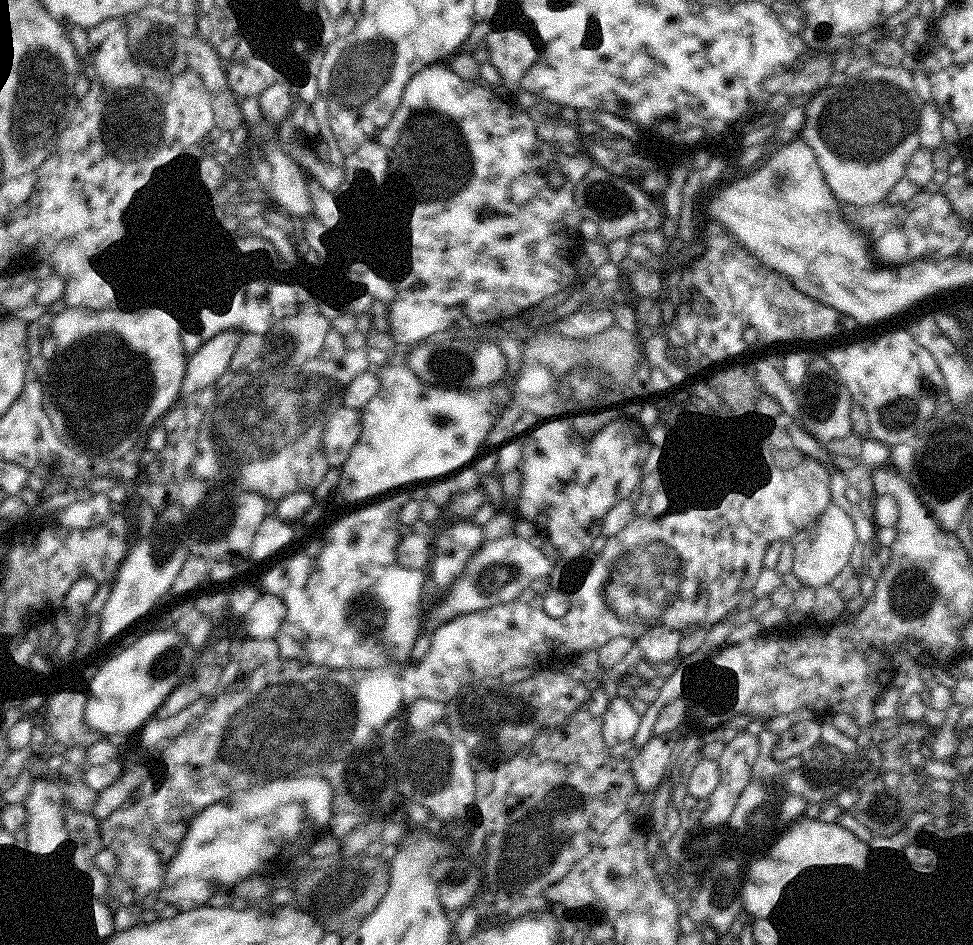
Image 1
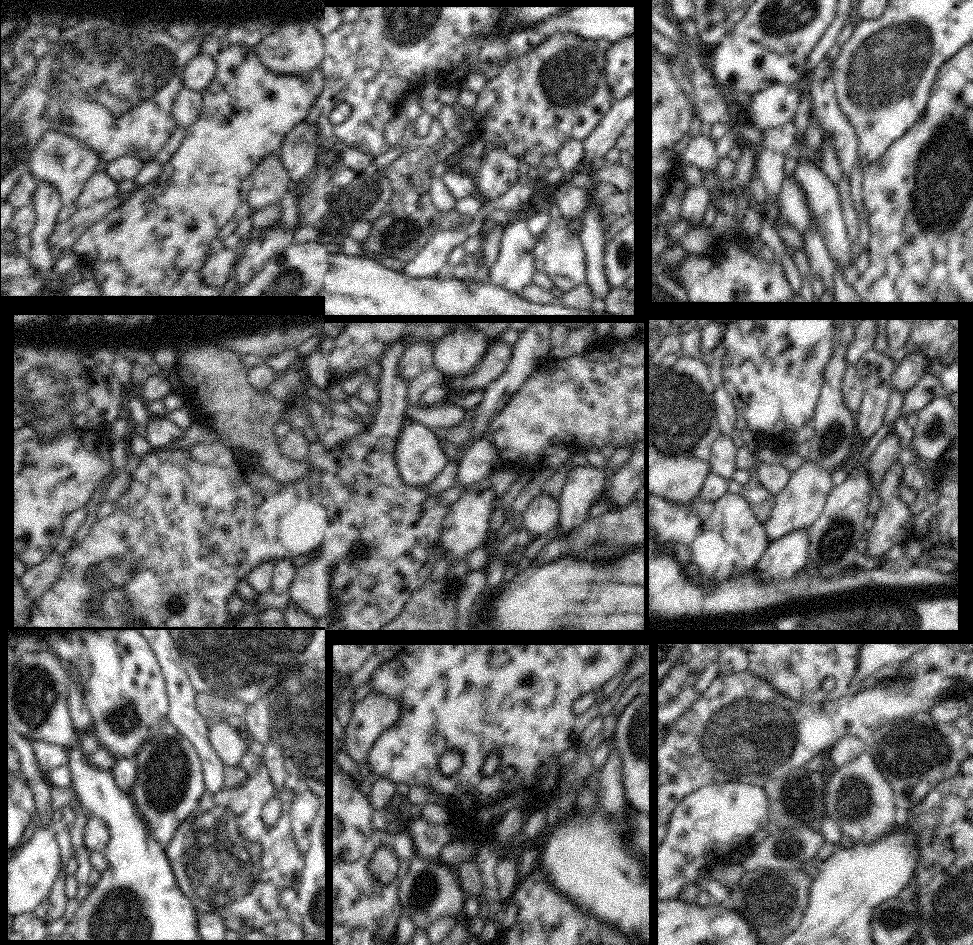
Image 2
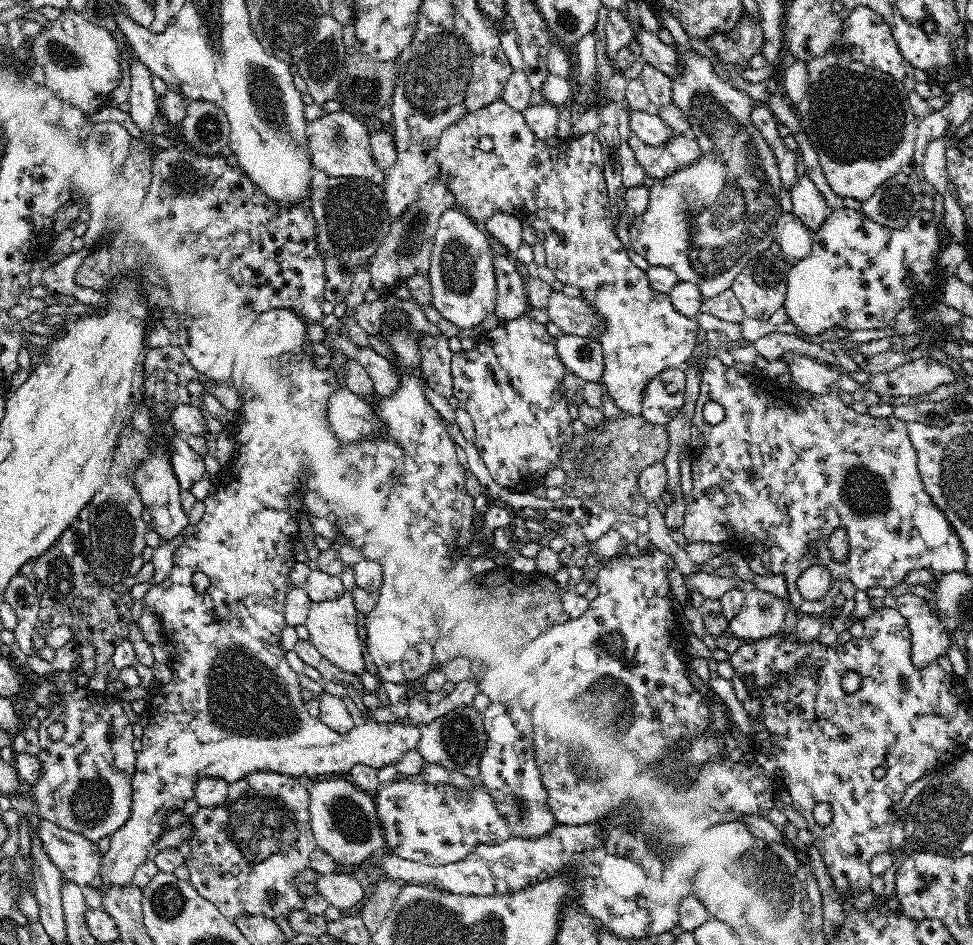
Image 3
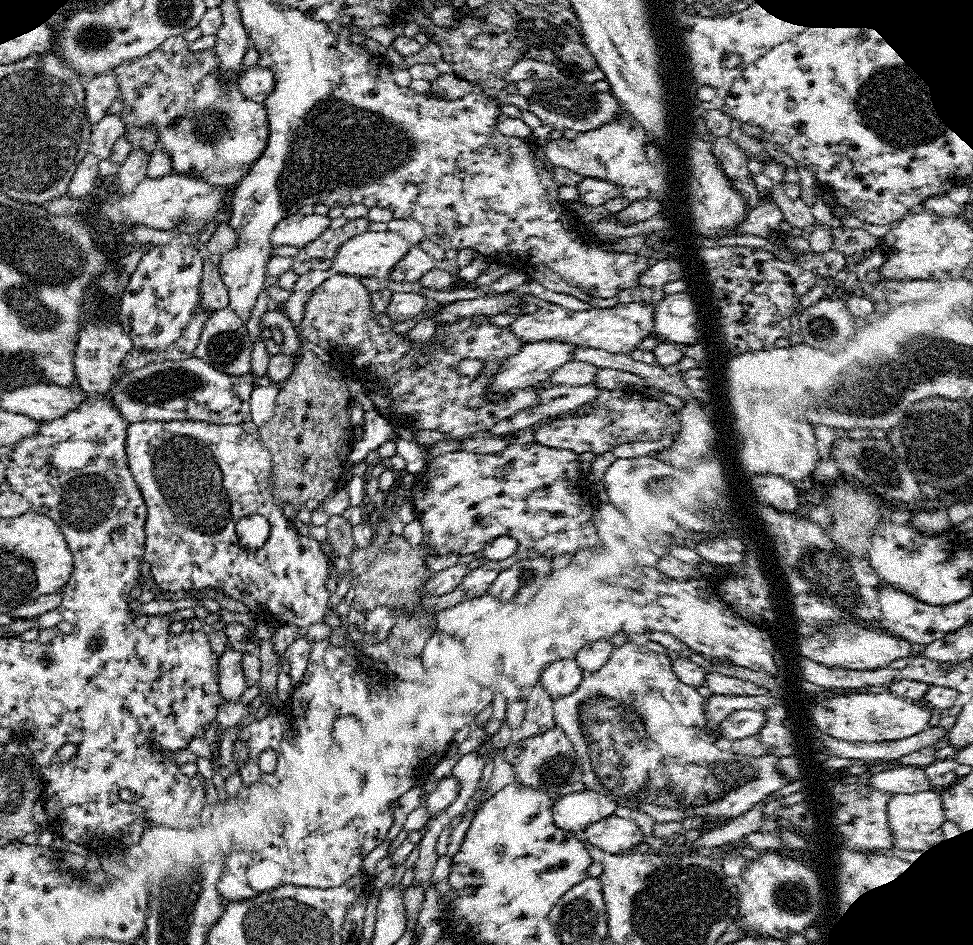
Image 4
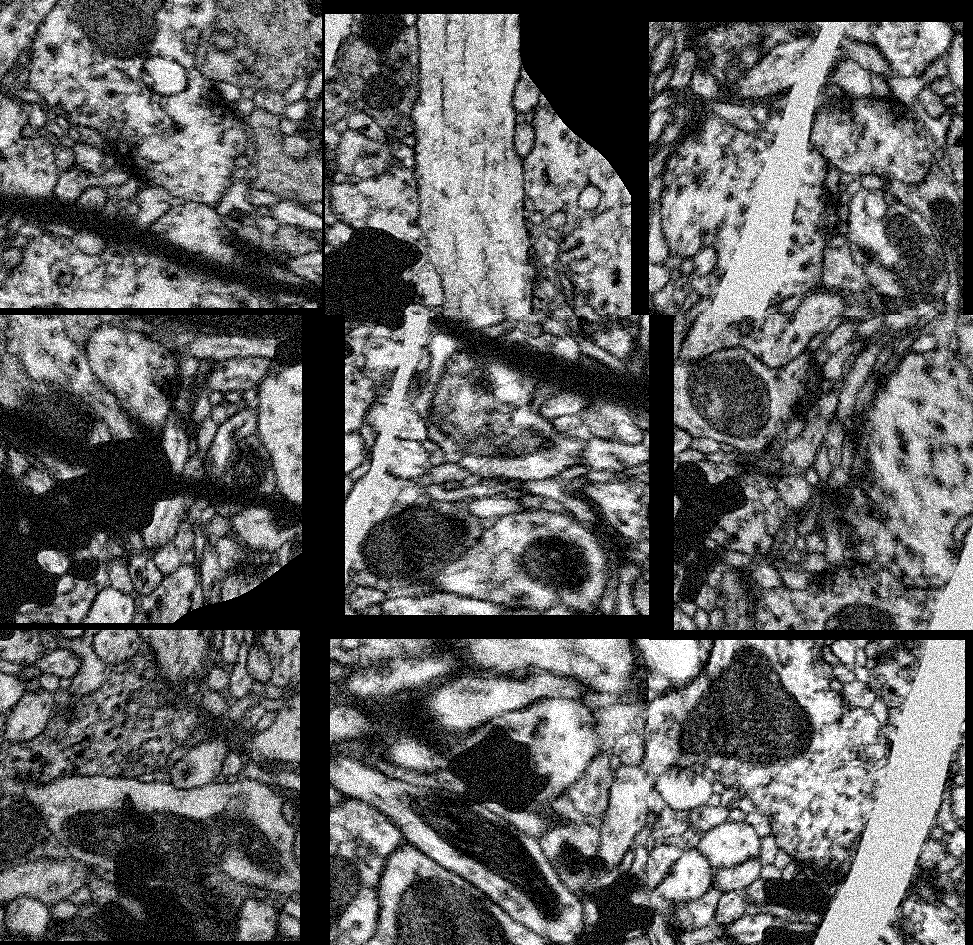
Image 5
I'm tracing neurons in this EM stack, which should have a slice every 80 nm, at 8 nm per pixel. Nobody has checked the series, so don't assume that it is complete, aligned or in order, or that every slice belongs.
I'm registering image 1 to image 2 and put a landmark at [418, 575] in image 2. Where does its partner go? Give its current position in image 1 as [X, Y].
[610, 815]

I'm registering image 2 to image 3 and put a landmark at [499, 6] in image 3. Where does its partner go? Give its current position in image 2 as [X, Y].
[670, 716]

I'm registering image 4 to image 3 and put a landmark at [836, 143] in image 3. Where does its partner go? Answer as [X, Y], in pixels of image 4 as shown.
[662, 879]

